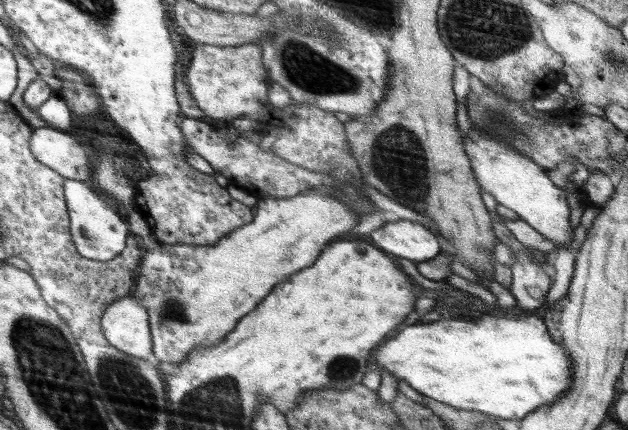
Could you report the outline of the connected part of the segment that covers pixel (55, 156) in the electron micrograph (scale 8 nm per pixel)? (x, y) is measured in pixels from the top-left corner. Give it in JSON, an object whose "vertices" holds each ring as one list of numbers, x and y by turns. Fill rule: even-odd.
{"vertices":[[52,126,36,128,31,139,31,151,45,165,59,172,64,179,84,181,92,176,90,158,84,146]]}

